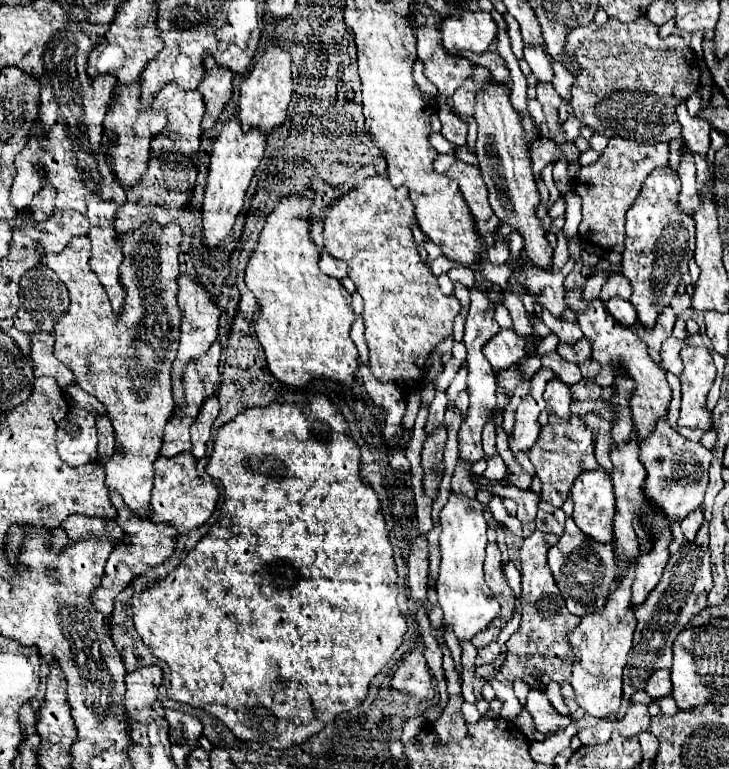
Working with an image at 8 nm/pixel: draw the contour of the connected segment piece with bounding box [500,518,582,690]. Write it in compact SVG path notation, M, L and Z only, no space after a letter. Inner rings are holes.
M554 518L542 520L536 530L524 540L520 548L520 572L522 572L522 622L520 628L508 640L508 656L500 666L500 674L508 680L524 680L534 690L544 690L550 680L562 684L570 682L572 674L572 646L568 644L568 632L580 624L582 618L568 612L560 590L552 578L552 572L546 562L546 554L550 544L546 536L562 536L562 526Z

